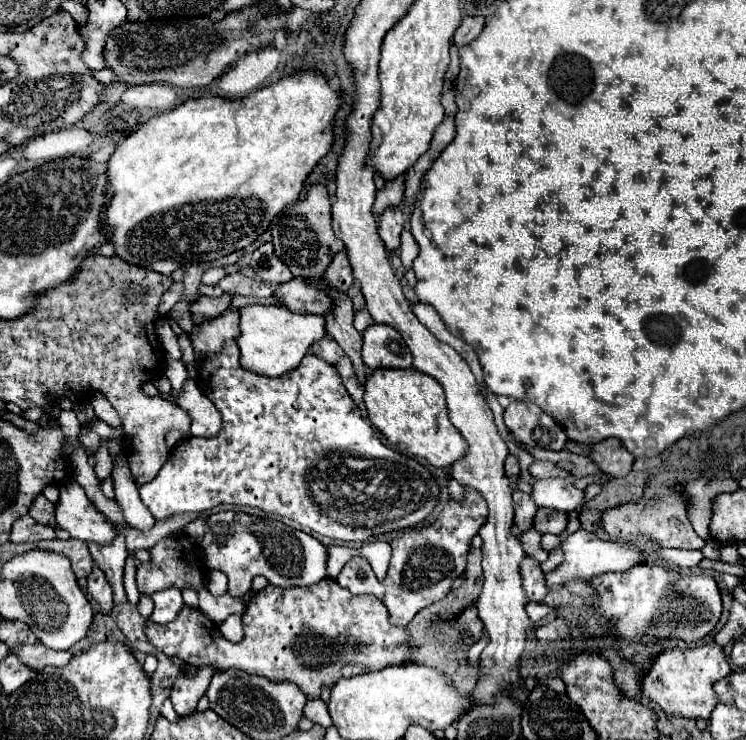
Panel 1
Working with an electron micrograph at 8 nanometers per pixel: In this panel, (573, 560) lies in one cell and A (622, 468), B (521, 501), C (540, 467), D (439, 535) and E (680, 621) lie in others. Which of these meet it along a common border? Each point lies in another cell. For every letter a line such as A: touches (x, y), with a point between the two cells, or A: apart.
A: apart
B: apart
C: apart
D: apart
E: touches (618, 571)

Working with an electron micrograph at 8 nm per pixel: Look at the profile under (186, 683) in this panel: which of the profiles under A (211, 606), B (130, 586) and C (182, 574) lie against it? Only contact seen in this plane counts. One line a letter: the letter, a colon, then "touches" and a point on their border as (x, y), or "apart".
A: apart
B: apart
C: apart

